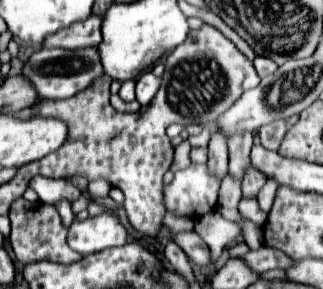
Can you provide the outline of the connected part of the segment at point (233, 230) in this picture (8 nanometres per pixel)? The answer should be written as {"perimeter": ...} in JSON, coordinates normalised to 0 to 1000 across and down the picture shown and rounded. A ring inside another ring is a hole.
{"perimeter":[[[675,730],[619,751],[607,765],[607,806],[619,806],[619,820],[650,855],[650,903],[656,910],[669,910],[681,896],[693,862],[752,834],[743,779],[718,765],[700,765]],[[656,751],[675,758],[669,779],[656,772]]]}

